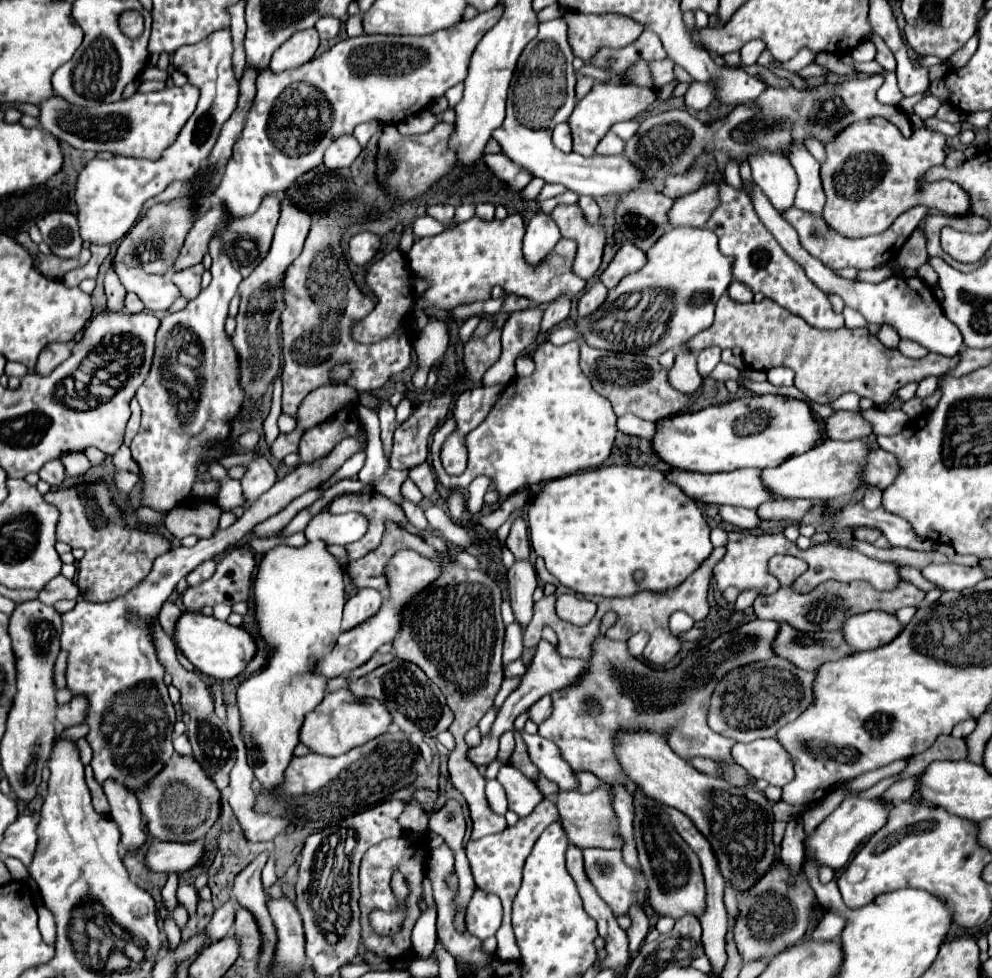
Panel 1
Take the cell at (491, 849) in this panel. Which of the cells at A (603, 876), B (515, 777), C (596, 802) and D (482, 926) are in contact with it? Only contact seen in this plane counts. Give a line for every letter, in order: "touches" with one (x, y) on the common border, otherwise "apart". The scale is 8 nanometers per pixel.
A: apart
B: touches (533, 809)
C: touches (556, 809)
D: touches (500, 903)

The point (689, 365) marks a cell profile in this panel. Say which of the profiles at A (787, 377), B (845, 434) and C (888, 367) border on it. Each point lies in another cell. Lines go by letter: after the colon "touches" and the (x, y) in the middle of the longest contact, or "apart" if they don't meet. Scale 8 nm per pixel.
A: apart
B: apart
C: touches (691, 350)

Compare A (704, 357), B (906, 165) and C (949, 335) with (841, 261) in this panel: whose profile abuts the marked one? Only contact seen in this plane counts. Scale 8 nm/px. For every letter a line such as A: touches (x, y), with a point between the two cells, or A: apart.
A: apart
B: touches (875, 233)
C: touches (802, 246)

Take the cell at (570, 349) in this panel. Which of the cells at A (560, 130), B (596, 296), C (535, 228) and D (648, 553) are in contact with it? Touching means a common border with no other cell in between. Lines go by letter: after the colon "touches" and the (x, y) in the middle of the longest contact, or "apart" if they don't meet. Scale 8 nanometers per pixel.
A: apart
B: apart
C: apart
D: touches (573, 473)

